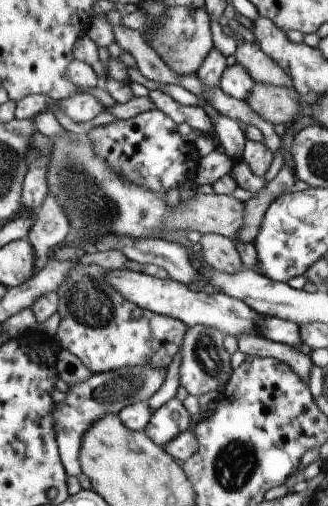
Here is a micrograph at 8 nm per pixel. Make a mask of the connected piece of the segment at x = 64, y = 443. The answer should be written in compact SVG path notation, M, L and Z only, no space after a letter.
M131 365L93 374L91 379L70 385L65 393L65 403L55 402L53 419L55 419L55 439L61 463L68 475L81 477L83 474L79 463L79 451L85 431L105 415L118 414L121 409L134 403L149 401L163 385L168 369L153 369L151 365Z

